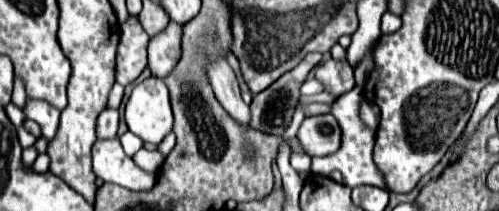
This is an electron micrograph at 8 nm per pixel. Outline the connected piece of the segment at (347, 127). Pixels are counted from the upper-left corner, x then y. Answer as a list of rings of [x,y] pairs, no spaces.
[[[332,107],[332,115],[338,119],[342,129],[342,145],[336,153],[328,157],[312,157],[312,173],[318,175],[330,175],[332,171],[340,171],[342,179],[348,187],[360,187],[360,185],[380,185],[386,189],[386,181],[382,177],[382,171],[374,165],[372,159],[372,147],[374,147],[374,131],[362,125],[358,117],[358,107]]]

